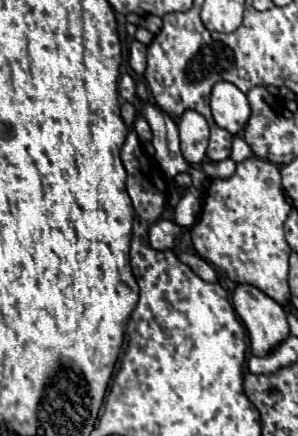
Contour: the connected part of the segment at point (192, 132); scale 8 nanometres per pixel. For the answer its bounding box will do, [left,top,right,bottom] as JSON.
[179,110,209,164]

